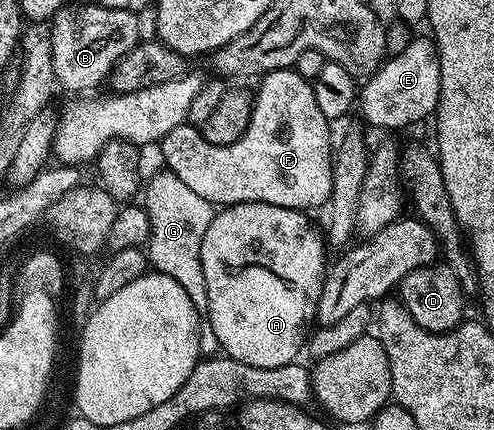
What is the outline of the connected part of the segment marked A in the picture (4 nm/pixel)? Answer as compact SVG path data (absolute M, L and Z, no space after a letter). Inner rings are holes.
M244 202L218 209L214 213L211 225L207 227L207 233L203 235L203 252L201 253L201 263L203 264L203 280L207 284L207 304L209 305L209 315L211 316L211 328L217 337L218 347L228 357L235 360L243 360L243 364L255 364L255 368L279 368L288 362L298 361L303 347L307 342L307 331L310 329L309 321L314 321L321 289L325 283L325 250L327 242L322 231L317 230L309 223L310 215L300 210L291 208L279 208L275 204L266 202Z

